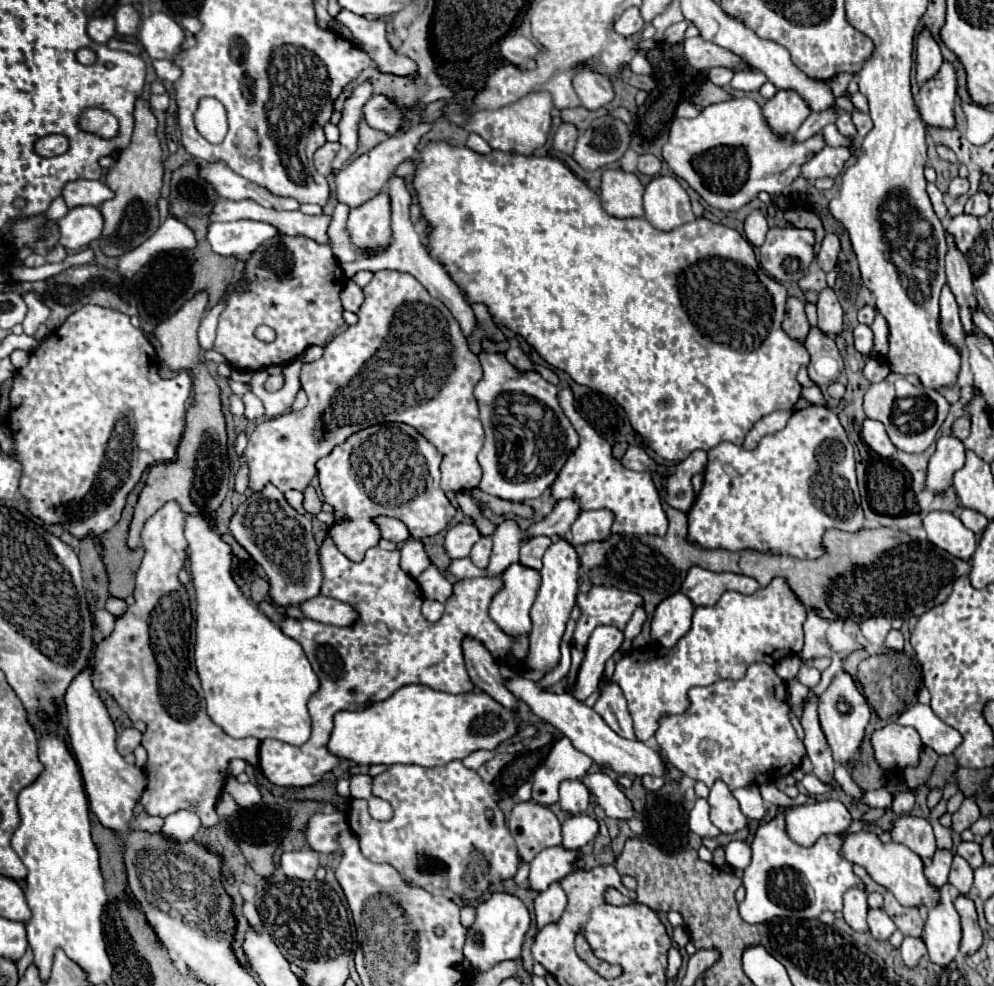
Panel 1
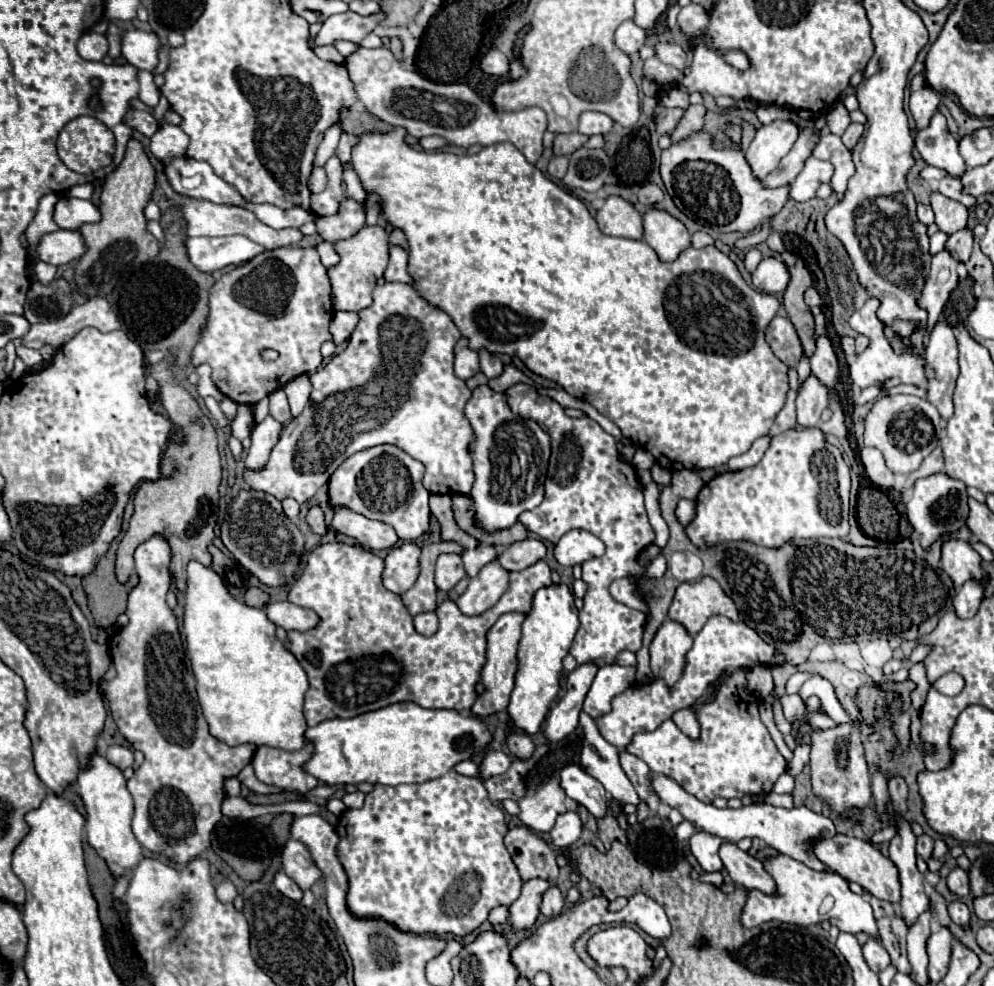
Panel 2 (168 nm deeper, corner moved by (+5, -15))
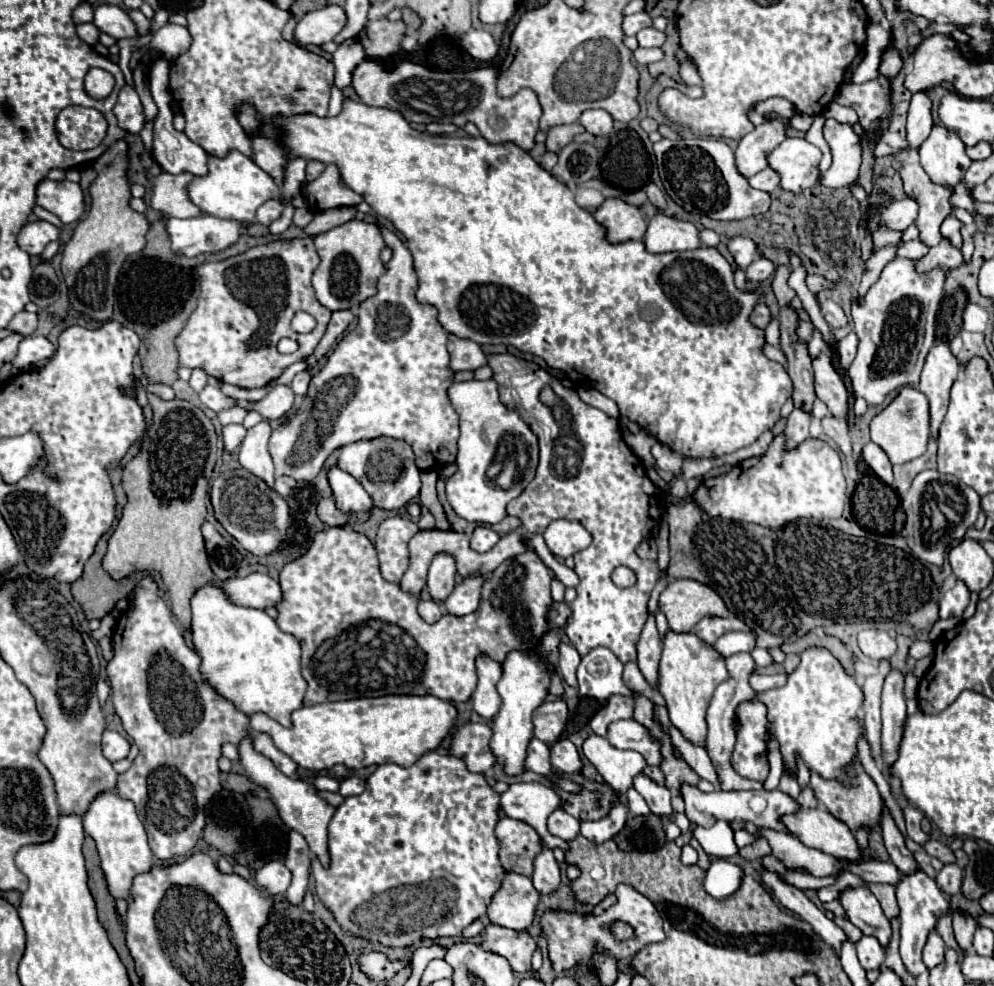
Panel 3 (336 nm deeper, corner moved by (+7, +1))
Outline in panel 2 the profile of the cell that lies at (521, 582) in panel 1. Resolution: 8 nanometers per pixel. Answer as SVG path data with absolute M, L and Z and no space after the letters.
M510 612L500 616L500 620L488 630L488 648L486 648L486 664L480 672L480 682L484 686L482 694L472 706L472 714L486 718L496 712L506 710L510 692L514 688L514 674L516 674L516 650L518 650L518 640L520 640L520 628L524 622L524 614L520 612Z

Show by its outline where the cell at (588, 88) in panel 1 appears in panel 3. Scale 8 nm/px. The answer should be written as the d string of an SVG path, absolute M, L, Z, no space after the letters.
M598 108L598 110L584 110L582 116L580 116L580 124L594 136L604 136L604 134L610 134L612 132L612 116Z

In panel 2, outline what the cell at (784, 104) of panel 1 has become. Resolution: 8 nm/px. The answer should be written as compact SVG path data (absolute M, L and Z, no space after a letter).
M772 122L756 130L756 136L746 150L746 160L756 180L764 180L780 160L790 152L798 138L798 126L794 122Z

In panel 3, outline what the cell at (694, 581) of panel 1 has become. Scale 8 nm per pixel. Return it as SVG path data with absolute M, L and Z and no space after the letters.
M692 578L672 580L660 594L660 608L674 632L690 632L706 614L730 614L716 590Z

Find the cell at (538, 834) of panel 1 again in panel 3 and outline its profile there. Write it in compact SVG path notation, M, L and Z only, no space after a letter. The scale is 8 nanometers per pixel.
M506 816L496 824L496 836L500 840L500 862L502 862L504 870L530 876L534 872L534 858L546 848L546 844L538 836L538 832L534 828L530 828L530 824Z

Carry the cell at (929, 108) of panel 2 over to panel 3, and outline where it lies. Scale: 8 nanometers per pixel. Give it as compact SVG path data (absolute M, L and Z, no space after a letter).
M914 92L912 94L912 102L910 102L910 110L908 110L908 124L906 124L906 140L910 148L918 148L918 144L922 144L922 140L926 140L926 136L930 134L932 128L932 100L926 92Z

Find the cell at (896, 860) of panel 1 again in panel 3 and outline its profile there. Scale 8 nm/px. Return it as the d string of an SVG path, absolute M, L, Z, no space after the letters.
M822 806L814 810L798 810L790 816L784 816L782 822L796 838L802 840L802 844L810 848L826 852L834 858L862 858L862 848L854 832Z

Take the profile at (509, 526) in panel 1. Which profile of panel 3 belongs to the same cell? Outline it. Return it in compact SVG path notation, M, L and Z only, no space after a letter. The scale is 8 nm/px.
M482 574L466 576L460 584L456 584L454 592L446 598L446 610L456 616L476 612L476 608L480 604L480 590L484 586L484 580L486 578Z

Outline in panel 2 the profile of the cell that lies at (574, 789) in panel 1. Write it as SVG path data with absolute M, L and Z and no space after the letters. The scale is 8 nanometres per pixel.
M570 810L556 818L556 824L550 832L550 842L556 848L570 848L580 838L580 834L582 834L580 816L574 810Z

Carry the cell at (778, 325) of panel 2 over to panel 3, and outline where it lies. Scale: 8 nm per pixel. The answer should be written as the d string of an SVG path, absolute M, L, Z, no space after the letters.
M760 302L758 308L754 308L750 320L752 320L758 328L766 328L766 326L772 322L772 312L770 312L770 308L768 308L764 302Z

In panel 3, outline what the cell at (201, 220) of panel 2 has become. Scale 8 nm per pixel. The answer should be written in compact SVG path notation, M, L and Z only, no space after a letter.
M150 174L152 180L152 198L150 206L160 210L164 216L176 216L176 218L196 218L204 216L204 212L190 200L188 186L194 180L192 174Z

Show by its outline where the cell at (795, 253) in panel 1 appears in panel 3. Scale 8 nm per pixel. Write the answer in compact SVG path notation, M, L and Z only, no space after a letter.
M758 256L748 268L746 268L746 278L750 282L762 282L766 278L770 278L776 272L776 266L766 258L766 256Z

